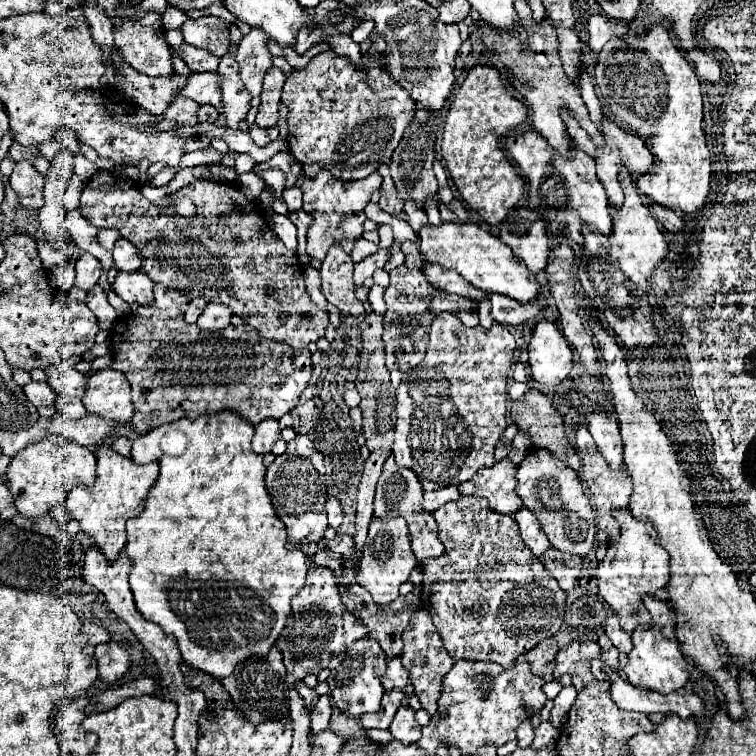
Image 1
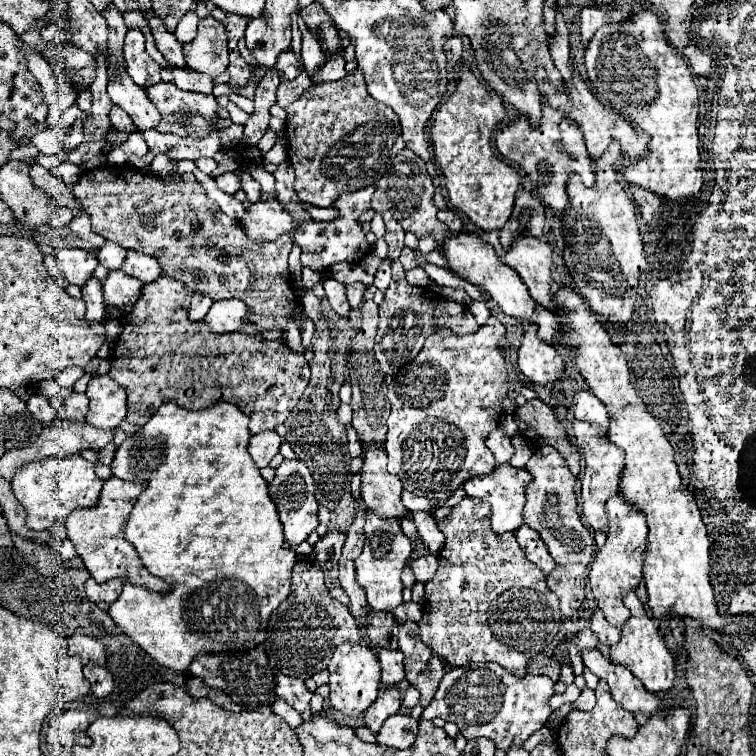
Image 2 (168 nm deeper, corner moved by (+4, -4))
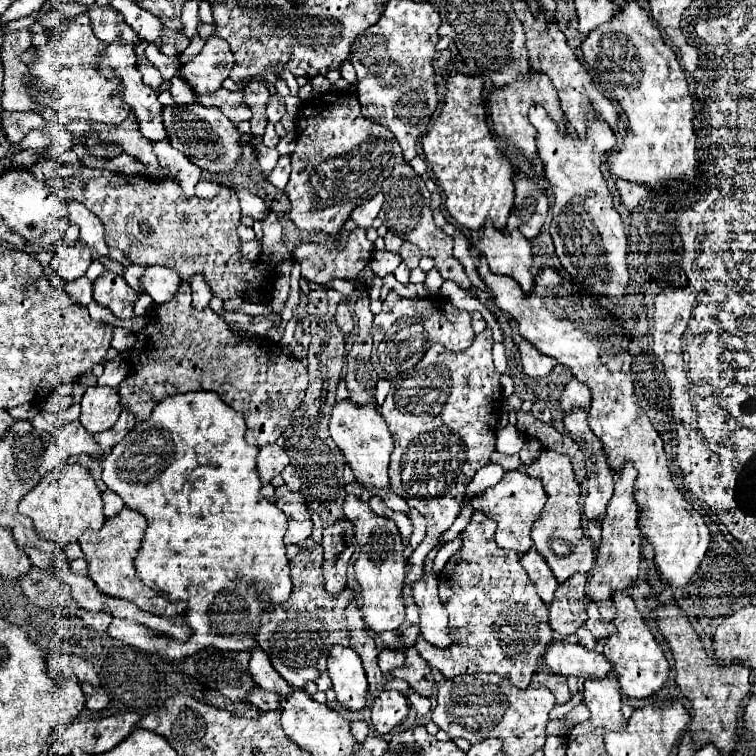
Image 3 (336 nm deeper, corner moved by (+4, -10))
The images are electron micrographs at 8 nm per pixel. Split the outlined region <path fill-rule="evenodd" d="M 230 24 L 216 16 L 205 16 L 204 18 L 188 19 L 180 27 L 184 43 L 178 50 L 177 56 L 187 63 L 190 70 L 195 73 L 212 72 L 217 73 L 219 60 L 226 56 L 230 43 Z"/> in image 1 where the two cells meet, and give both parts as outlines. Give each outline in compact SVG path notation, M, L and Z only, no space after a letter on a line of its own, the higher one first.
M216 16L188 19L180 27L184 43L211 52L211 55L226 56L230 43L230 24Z
M183 43L178 50L177 56L187 63L190 70L195 73L212 72L217 73L220 56L211 55L211 52L204 49L195 48L190 44Z

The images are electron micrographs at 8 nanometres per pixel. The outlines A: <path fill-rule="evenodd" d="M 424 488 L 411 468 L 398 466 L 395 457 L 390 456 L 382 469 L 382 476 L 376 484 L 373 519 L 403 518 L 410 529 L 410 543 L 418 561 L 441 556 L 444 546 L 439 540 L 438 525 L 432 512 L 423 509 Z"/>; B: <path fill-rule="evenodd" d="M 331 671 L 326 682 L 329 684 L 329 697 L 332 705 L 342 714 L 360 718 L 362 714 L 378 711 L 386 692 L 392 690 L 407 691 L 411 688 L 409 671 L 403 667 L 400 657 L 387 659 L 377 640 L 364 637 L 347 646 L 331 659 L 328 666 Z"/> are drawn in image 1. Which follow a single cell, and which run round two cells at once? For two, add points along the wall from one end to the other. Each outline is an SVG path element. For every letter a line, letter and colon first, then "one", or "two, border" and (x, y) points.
A: one
B: two, border (388, 659), (381, 676), (381, 682), (386, 691)

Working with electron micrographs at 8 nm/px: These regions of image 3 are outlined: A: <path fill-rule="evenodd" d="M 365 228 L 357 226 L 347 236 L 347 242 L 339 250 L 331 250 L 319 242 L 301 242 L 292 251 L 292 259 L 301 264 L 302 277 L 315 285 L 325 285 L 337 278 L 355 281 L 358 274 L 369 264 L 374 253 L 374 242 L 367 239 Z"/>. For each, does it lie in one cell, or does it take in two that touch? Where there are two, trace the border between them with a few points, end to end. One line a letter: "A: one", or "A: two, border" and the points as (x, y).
A: one

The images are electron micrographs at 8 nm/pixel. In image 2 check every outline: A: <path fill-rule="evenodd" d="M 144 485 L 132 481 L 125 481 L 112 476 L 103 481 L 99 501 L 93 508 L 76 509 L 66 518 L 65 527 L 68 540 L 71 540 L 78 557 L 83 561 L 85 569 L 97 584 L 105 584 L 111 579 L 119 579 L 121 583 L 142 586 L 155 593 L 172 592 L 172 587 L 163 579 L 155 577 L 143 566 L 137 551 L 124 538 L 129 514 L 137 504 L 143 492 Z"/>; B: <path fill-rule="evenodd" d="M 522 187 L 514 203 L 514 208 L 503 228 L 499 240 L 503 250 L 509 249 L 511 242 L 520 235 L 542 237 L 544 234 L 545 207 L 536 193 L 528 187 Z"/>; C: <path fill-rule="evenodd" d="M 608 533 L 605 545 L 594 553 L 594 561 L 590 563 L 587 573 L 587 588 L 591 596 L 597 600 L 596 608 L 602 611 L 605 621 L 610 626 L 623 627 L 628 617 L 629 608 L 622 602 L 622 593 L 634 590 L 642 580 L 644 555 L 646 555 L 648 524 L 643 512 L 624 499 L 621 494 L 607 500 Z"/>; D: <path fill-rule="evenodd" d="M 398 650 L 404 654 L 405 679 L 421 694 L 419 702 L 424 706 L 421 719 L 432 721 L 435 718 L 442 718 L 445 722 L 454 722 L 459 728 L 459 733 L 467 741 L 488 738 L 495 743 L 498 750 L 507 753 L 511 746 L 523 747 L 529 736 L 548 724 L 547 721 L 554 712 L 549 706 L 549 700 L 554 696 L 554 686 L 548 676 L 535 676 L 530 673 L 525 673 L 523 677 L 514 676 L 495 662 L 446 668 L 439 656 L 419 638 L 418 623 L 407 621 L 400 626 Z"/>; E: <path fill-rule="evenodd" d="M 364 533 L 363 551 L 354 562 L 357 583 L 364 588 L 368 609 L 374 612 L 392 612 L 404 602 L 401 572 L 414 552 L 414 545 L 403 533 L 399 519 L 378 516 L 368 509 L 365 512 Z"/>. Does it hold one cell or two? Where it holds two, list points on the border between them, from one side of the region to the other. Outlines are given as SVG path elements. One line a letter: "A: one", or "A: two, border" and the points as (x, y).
A: one
B: one
C: one
D: two, border (446, 668), (433, 697), (424, 707)
E: one

